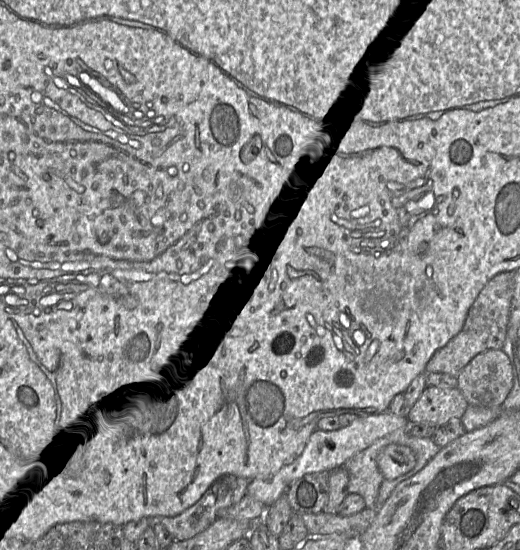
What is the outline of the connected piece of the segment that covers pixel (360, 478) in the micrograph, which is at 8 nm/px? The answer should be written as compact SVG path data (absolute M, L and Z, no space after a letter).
M381 438L344 464L343 468L349 474L348 492L361 495L366 508L379 508L377 497L384 477L377 465L377 456L387 445L389 445L388 439Z

